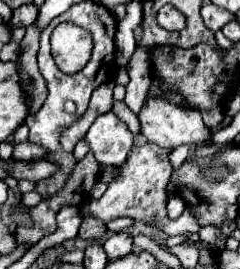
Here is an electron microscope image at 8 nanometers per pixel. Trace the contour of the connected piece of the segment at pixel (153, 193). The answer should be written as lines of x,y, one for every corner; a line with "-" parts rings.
140,145
130,151
126,165
122,167
122,175
108,185
106,193
100,199
90,199
80,205
82,215
96,217
102,223
114,221
118,217
132,217
136,221
144,221
150,225
156,225
156,229
164,231
166,235
184,235
184,233
198,233
199,224
194,215
190,215
190,209
185,207
178,219
170,219
166,213
166,185
172,175
172,167
168,163
168,149
162,149
158,145

